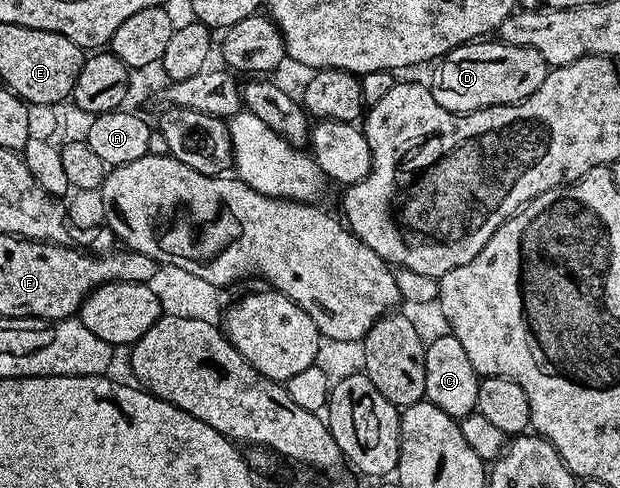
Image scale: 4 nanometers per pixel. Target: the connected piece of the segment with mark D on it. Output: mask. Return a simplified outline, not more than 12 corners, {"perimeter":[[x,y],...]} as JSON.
{"perimeter":[[465,43],[431,90],[464,113],[518,103],[549,64],[535,49]]}

